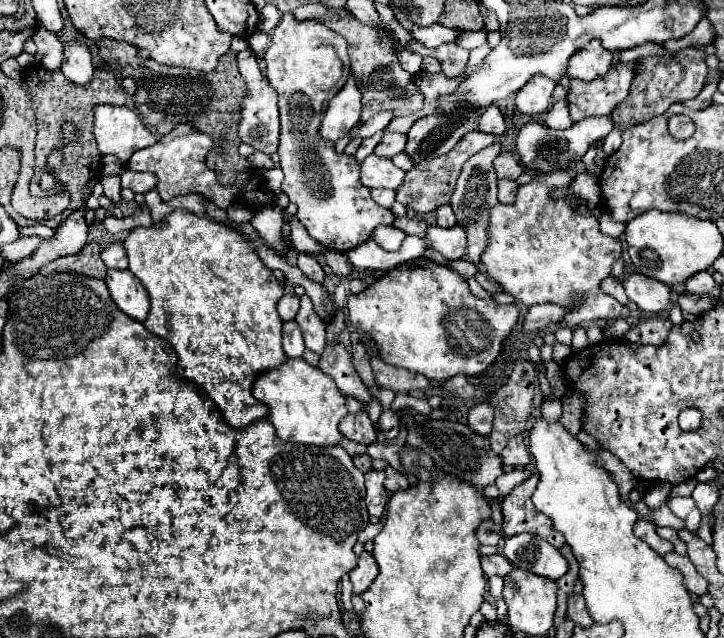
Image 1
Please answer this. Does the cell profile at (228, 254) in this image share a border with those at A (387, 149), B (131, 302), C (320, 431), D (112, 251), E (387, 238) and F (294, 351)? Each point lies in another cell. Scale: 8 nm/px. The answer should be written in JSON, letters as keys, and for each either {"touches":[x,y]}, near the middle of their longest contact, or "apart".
{"A":"apart","B":{"touches":[146,291]},"C":{"touches":[254,381]},"D":{"touches":[126,254]},"E":"apart","F":{"touches":[281,341]}}

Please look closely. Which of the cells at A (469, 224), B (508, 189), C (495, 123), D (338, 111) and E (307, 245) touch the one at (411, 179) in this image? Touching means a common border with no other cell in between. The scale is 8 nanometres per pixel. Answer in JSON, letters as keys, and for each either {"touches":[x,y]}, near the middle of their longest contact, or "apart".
{"A":{"touches":[462,168]},"B":"apart","C":{"touches":[487,133]},"D":"apart","E":"apart"}

